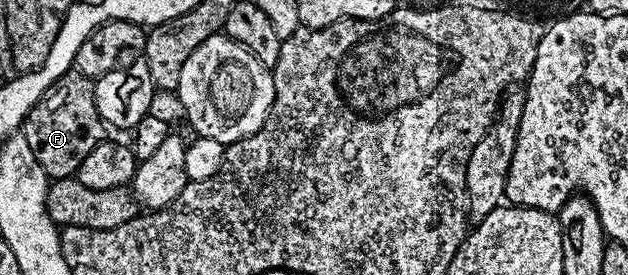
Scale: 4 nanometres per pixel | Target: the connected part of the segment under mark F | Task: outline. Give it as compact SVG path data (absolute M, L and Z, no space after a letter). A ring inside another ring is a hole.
M75 69L70 70L46 89L41 100L25 117L25 140L27 145L31 145L31 153L35 153L50 180L76 176L79 165L83 165L83 157L87 157L95 145L104 143L107 138L107 126L96 108L93 89L94 80L80 75Z

